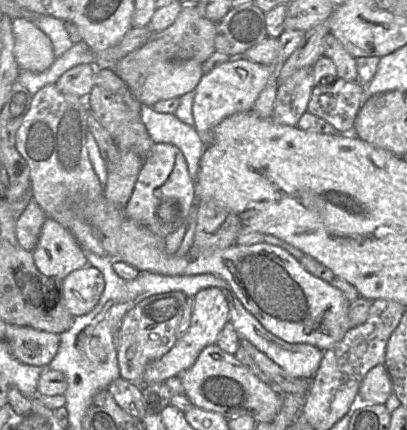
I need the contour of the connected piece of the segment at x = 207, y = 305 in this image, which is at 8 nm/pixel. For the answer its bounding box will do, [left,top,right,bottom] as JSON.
[140,287,229,386]

